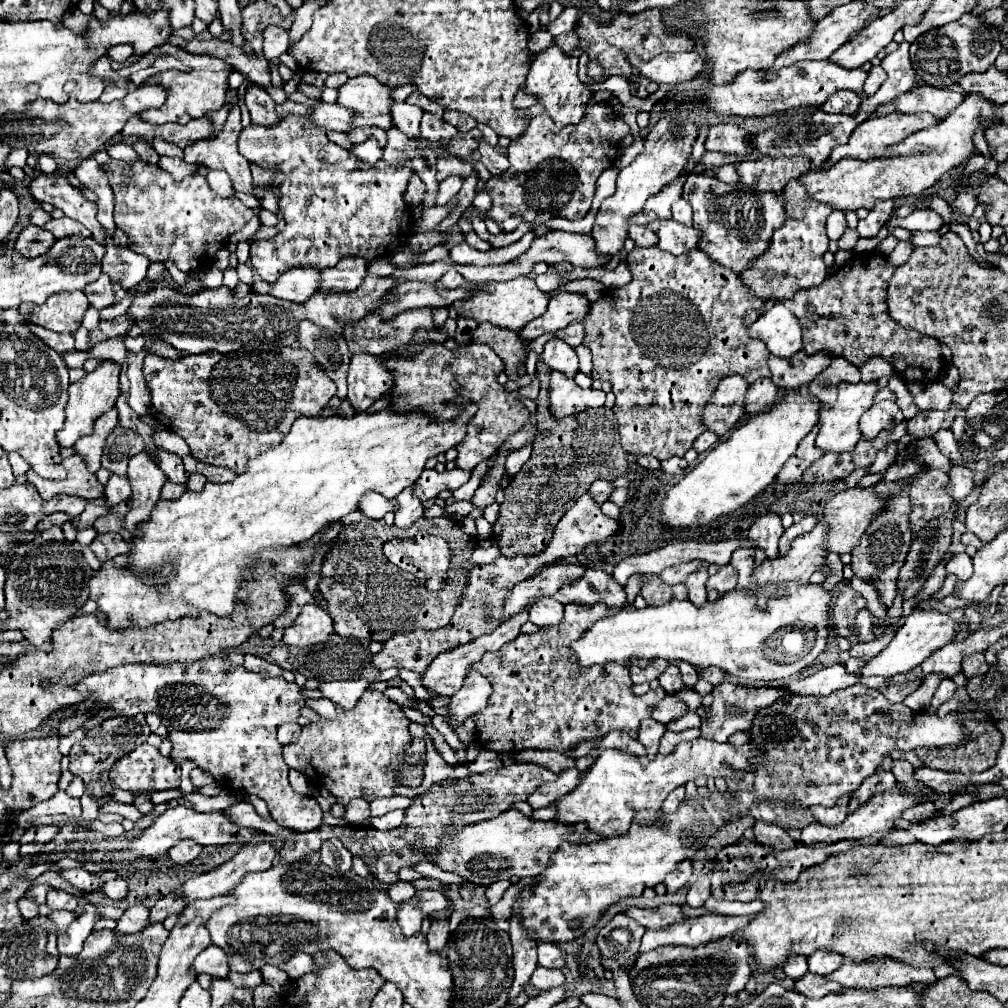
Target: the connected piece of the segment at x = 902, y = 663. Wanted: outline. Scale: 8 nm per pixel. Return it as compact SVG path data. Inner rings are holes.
M914 610L908 618L906 624L898 630L898 634L894 636L894 640L870 662L866 662L858 674L864 676L896 676L896 674L904 674L910 672L912 668L916 668L920 662L924 662L936 648L942 648L944 644L954 640L954 620L948 614L938 614L938 612L922 612L922 610Z

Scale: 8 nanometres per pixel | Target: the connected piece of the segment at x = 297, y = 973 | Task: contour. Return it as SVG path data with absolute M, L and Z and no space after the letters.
M304 952L294 954L290 960L282 962L280 968L282 968L292 980L296 980L296 978L308 974L308 972L316 972L316 964L314 964L312 956L310 956L310 954L304 954Z

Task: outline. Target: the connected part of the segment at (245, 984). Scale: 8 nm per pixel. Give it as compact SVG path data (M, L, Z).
M256 970L256 972L246 972L246 974L240 974L240 972L232 972L228 976L234 984L242 986L242 988L250 988L254 990L258 984L262 984L262 974Z

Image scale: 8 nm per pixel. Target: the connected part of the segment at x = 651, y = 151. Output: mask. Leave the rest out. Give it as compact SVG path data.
M666 114L662 116L654 128L650 130L648 138L644 140L644 150L636 156L636 160L620 170L618 174L618 184L616 184L616 194L606 198L596 214L592 238L596 240L596 252L598 254L618 254L624 248L624 238L628 236L628 226L630 226L630 216L638 214L646 200L660 192L664 184L670 184L680 176L684 170L690 154L692 154L692 144L698 138L698 126L694 122L688 122L688 118L680 114Z

